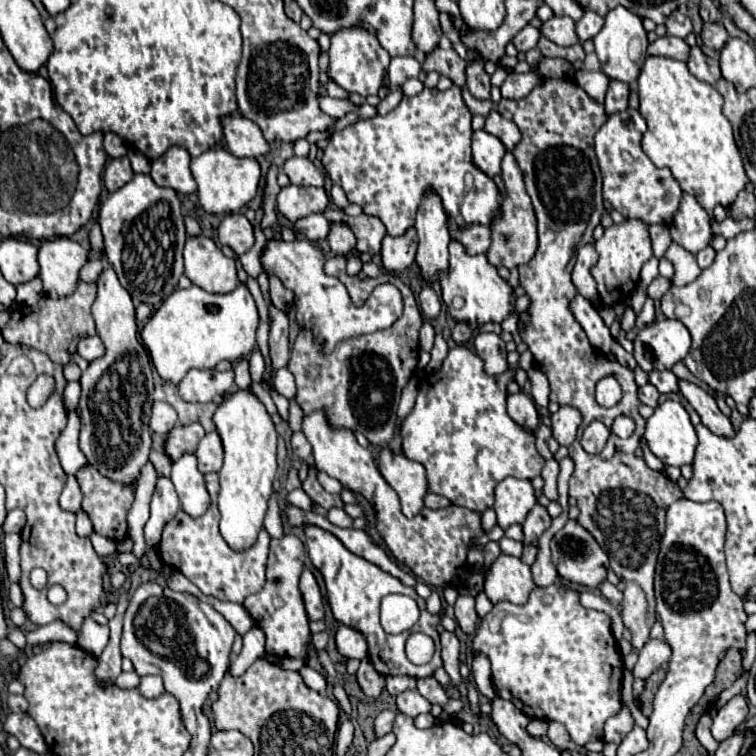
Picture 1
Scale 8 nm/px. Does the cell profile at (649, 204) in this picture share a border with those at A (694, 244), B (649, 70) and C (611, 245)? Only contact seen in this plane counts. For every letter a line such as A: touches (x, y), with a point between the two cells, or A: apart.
A: touches (676, 209)
B: touches (650, 158)
C: touches (639, 219)

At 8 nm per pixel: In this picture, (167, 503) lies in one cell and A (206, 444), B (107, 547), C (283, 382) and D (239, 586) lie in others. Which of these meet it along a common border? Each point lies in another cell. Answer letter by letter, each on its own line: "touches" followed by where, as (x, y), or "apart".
A: apart
B: apart
C: apart
D: touches (164, 525)

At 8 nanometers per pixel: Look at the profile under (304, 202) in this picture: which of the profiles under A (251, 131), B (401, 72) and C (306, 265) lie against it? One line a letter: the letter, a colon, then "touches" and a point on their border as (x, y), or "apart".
A: apart
B: apart
C: apart

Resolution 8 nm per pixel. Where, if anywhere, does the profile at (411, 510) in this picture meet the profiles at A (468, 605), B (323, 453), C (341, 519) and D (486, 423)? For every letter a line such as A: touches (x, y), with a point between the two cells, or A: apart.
A: apart
B: touches (395, 491)
C: apart
D: touches (422, 466)

